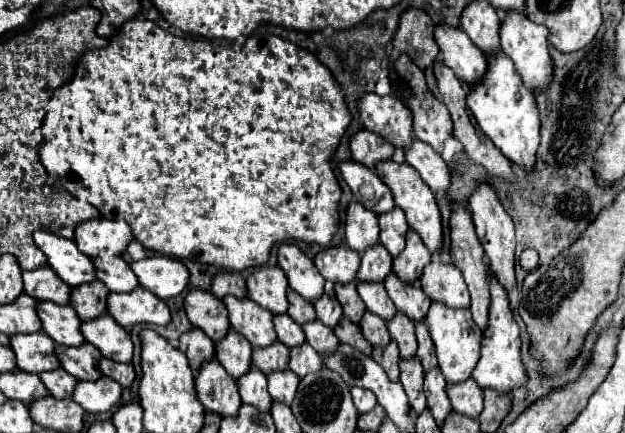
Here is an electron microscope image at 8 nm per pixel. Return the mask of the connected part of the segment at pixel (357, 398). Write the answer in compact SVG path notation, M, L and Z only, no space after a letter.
M351 388L351 396L353 396L353 404L355 408L363 414L363 412L369 412L375 408L377 404L377 398L371 390L365 390L365 388Z

